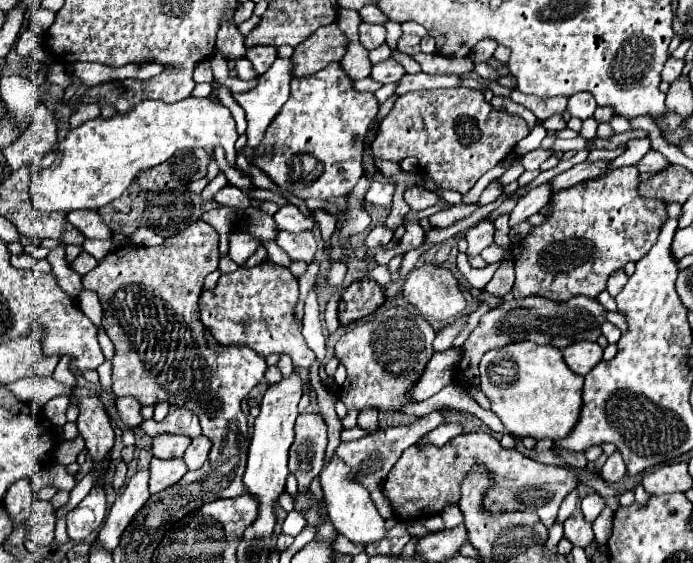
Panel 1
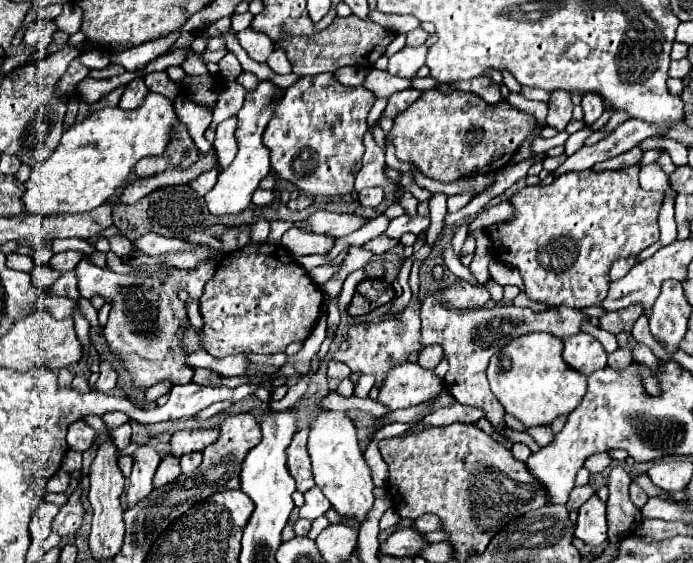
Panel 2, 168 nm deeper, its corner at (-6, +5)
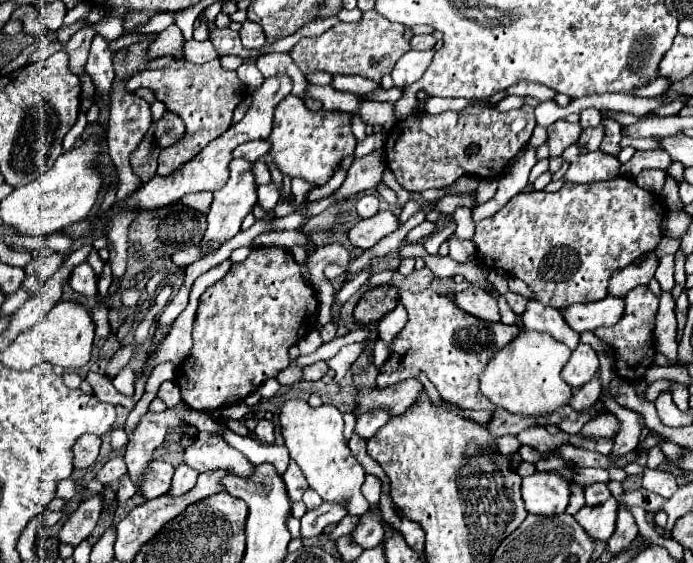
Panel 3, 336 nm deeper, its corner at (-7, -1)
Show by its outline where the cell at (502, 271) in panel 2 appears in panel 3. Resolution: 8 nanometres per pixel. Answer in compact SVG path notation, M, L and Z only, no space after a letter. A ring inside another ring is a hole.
M539 301L527 303L527 311L523 313L521 321L525 329L551 333L555 339L565 343L569 349L575 349L579 345L579 335L573 329L569 329L561 313L547 305L539 305Z

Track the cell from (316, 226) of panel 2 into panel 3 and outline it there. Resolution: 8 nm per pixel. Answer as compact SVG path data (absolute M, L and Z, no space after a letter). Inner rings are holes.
M381 211L369 219L361 219L349 231L349 241L361 249L369 249L395 229L399 229L399 217L391 211Z

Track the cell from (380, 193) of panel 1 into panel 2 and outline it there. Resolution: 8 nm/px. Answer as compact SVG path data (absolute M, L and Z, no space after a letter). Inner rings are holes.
M382 187L362 189L362 191L358 193L358 197L360 197L360 203L362 203L364 207L378 207L378 205L382 203L382 199L384 199L384 189L382 189Z

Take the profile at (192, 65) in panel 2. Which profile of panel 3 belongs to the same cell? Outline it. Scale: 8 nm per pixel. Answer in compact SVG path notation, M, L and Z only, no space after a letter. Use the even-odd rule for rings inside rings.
M169 25L165 31L161 31L157 35L157 39L153 41L151 49L149 49L149 57L157 55L167 55L167 53L177 55L177 59L183 61L183 33L177 25Z

